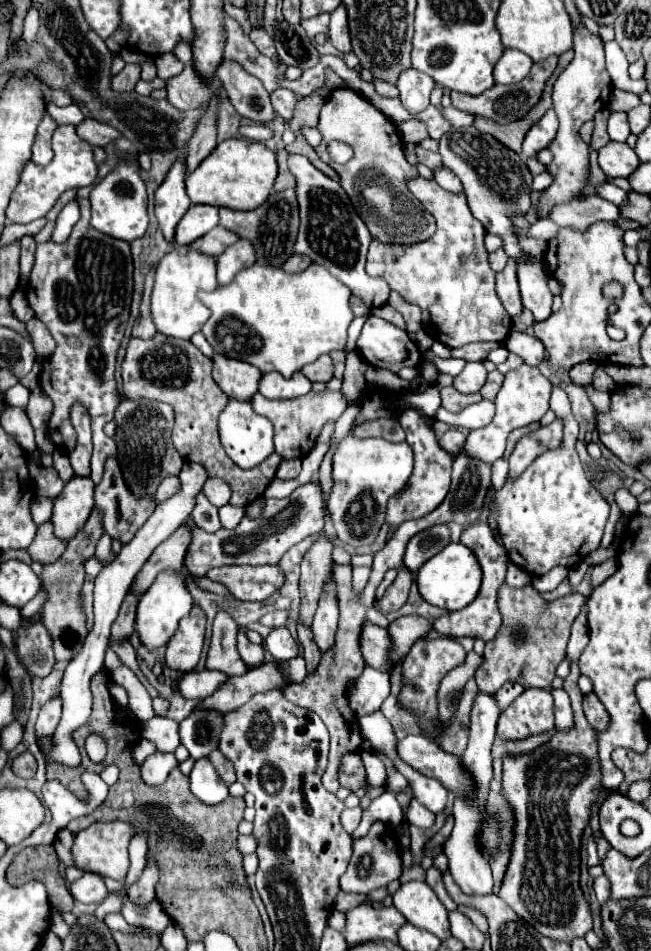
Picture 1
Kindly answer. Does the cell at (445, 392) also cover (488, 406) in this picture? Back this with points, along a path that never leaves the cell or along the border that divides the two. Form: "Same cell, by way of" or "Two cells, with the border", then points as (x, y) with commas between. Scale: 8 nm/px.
Two cells, with the border (441, 406), (452, 413), (459, 413), (468, 405), (479, 403), (483, 400)

